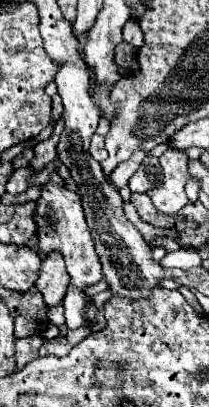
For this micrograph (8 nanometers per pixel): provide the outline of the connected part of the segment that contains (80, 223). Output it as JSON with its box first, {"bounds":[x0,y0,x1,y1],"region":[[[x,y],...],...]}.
{"bounds":[34,174,104,330],"region":[[[52,174],[52,180],[42,186],[42,194],[36,202],[34,210],[34,222],[38,226],[38,250],[42,256],[48,256],[50,252],[62,254],[66,262],[66,272],[70,276],[70,284],[66,290],[66,296],[62,300],[64,316],[66,316],[66,328],[74,330],[88,324],[86,318],[86,306],[90,304],[90,296],[86,294],[88,286],[94,286],[98,280],[104,278],[102,264],[98,260],[98,254],[94,252],[94,240],[90,238],[90,230],[86,226],[82,204],[78,202],[78,194],[64,188],[64,180],[58,174]]]}

